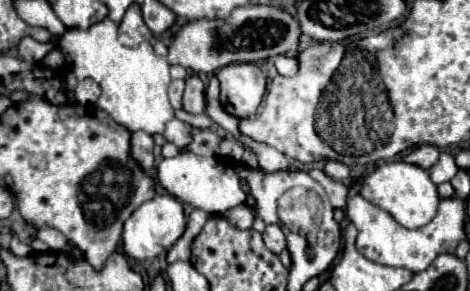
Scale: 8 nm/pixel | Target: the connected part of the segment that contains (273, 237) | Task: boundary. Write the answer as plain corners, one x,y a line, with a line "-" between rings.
267,225
265,233
263,233
263,241
267,245
267,249
271,249
271,253
279,255
285,249
285,235
279,229
279,225

